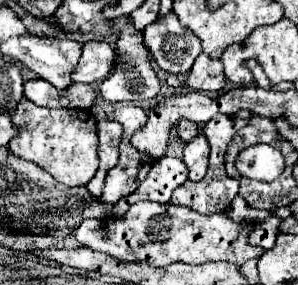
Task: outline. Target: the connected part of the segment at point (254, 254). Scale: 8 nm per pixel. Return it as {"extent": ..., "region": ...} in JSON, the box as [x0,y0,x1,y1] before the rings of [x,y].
{"extent":[76,202,264,266],"region":[[[136,202],[134,206],[130,206],[128,214],[122,220],[84,220],[76,230],[76,240],[86,248],[106,252],[124,262],[148,262],[150,266],[168,266],[172,262],[206,264],[224,260],[242,266],[246,260],[260,258],[264,254],[262,248],[248,244],[248,232],[244,230],[246,226],[230,220],[226,212],[202,216],[182,206]]]}

